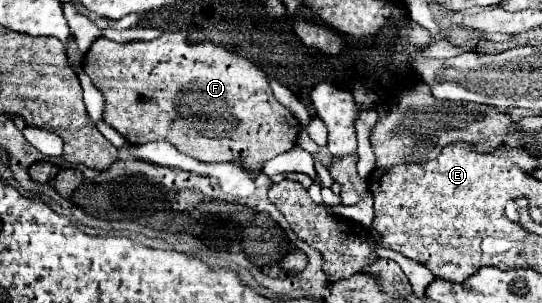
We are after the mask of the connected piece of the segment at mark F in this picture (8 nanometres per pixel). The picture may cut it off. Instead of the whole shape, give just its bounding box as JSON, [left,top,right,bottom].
[82,32,300,172]

